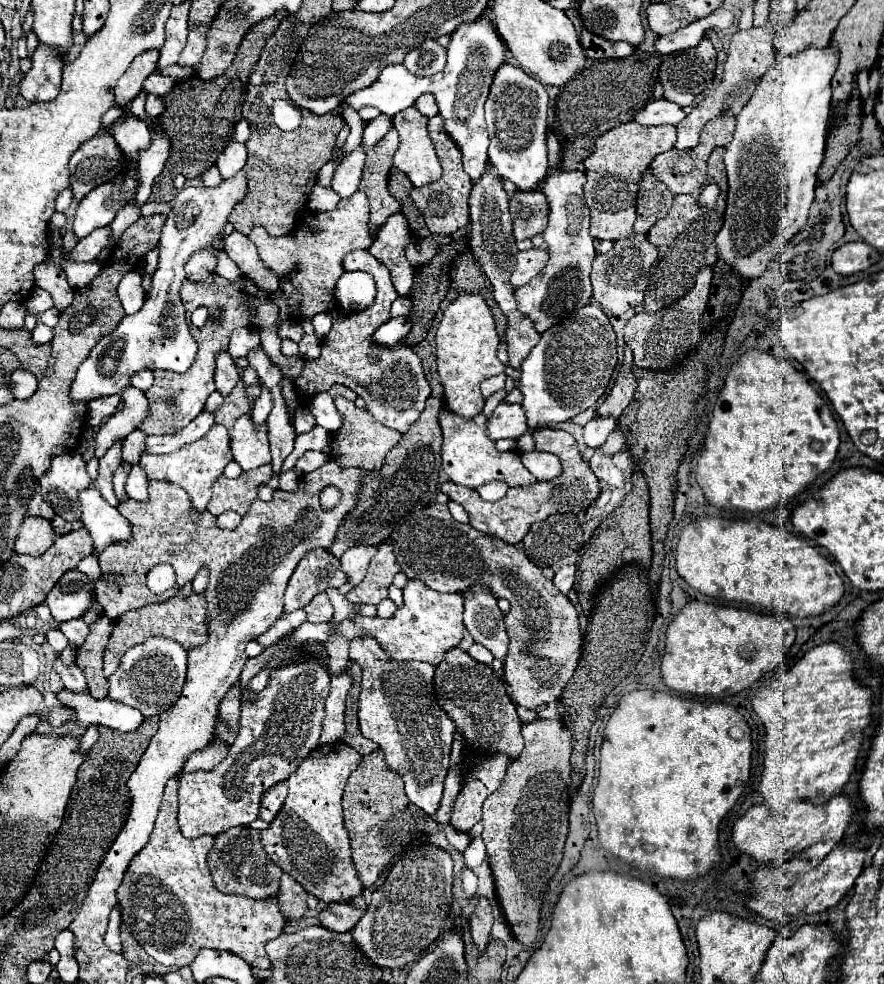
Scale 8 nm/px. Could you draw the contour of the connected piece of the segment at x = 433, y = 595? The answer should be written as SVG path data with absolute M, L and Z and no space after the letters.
M409 579L403 587L403 599L405 605L397 611L393 619L381 619L381 617L357 617L355 621L345 619L337 625L337 631L341 631L347 639L353 639L353 635L373 635L383 651L397 661L427 661L431 665L439 665L445 653L453 647L457 647L463 639L465 625L463 625L463 597L459 593L439 593L427 587L423 581Z

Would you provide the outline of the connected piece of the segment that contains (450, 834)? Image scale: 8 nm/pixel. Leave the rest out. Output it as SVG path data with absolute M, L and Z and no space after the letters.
M449 823L445 825L445 835L447 835L447 839L449 839L449 843L455 847L455 849L459 849L459 851L465 851L465 847L469 845L469 841L471 841L471 835L469 833L459 833L455 827L451 827Z

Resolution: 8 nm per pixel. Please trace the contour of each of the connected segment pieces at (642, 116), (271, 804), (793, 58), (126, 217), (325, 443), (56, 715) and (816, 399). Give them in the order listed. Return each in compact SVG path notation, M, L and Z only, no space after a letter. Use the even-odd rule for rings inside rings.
M655 99L649 101L641 111L637 111L635 121L641 125L677 125L685 117L685 111L667 101L667 99Z
M279 783L277 787L273 787L273 791L269 791L269 795L265 795L265 801L261 801L261 815L259 817L263 821L273 821L285 803L285 797L287 797L285 783Z
M809 45L795 55L777 51L775 63L757 81L751 99L737 115L733 141L725 151L729 177L725 223L715 241L719 259L747 279L763 275L767 263L807 221L817 169L825 155L831 79L837 65L839 53L833 45L823 49ZM771 151L775 151L773 157Z
M135 201L127 203L127 207L125 207L123 211L119 211L119 213L117 213L117 217L115 217L115 219L113 219L113 223L111 223L113 239L117 241L117 239L119 239L119 235L121 235L129 225L133 225L139 217L141 217L141 207L139 207Z
M313 427L309 433L303 433L303 435L297 435L295 439L295 449L293 453L285 459L283 463L283 471L287 469L293 469L295 461L303 455L303 451L321 451L321 453L331 453L331 437L329 437L329 431L325 431L323 427Z
M61 705L61 709L55 709L55 711L51 711L49 713L49 725L53 725L53 727L59 727L61 723L65 723L67 719L71 719L73 717L73 709L69 709L69 707L65 707L65 705Z
M751 349L743 353L725 375L725 385L713 407L709 429L697 461L695 479L711 505L729 511L761 513L765 509L773 509L783 499L799 495L809 483L827 471L835 461L837 447L837 421L805 373L785 359Z

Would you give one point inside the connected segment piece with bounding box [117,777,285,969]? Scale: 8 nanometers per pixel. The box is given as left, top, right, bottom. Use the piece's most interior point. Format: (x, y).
(169, 904)

